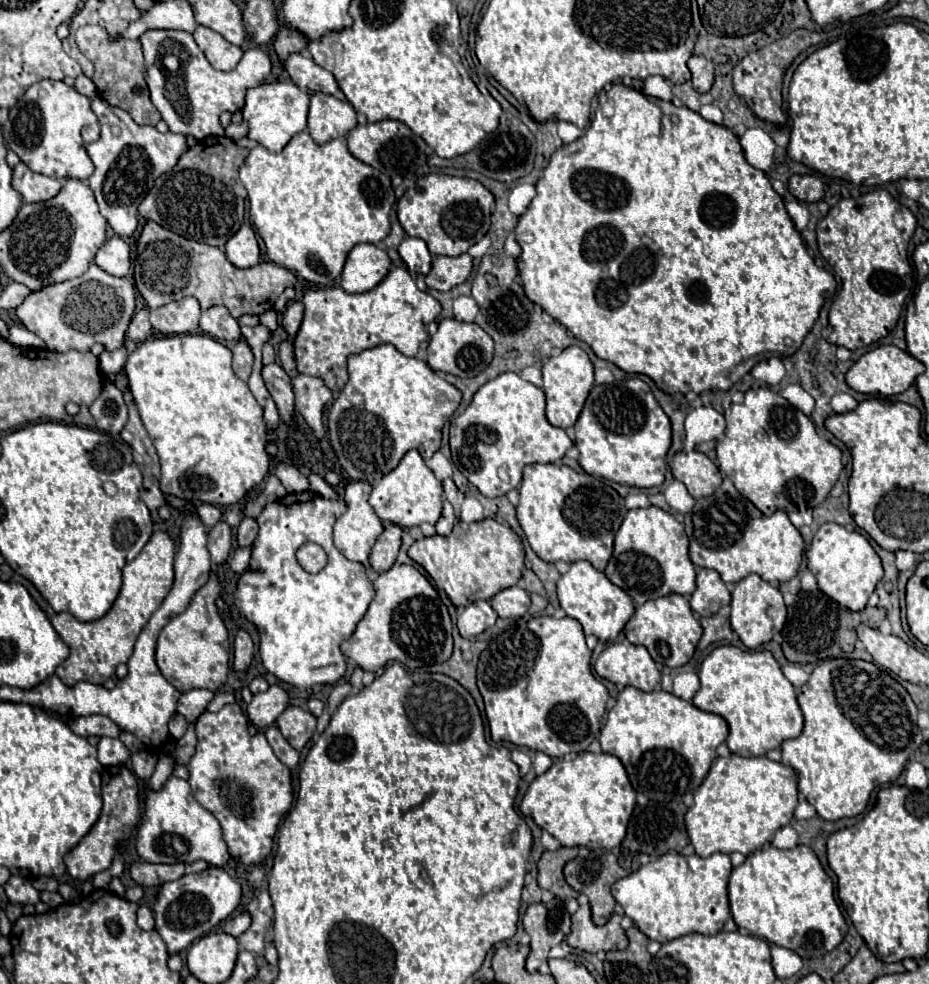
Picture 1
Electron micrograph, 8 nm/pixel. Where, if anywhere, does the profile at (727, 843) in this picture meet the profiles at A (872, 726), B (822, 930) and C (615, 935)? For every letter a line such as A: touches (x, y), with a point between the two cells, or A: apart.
A: touches (796, 775)
B: touches (757, 849)
C: apart

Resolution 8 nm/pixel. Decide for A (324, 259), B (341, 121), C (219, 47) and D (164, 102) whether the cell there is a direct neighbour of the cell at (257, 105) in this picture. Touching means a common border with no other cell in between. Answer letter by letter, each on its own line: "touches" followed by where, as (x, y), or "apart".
A: touches (284, 146)
B: touches (308, 111)
C: apart
D: touches (247, 89)

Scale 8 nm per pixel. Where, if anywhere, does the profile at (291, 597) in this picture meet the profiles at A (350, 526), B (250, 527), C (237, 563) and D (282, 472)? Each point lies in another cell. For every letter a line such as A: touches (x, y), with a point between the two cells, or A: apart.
A: touches (336, 546)
B: touches (257, 532)
C: touches (248, 562)
D: touches (298, 492)

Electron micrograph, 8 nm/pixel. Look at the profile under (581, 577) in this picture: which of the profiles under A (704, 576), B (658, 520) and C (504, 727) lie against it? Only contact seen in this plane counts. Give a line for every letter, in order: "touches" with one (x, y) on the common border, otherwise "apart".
A: apart
B: touches (619, 587)
C: touches (576, 621)

